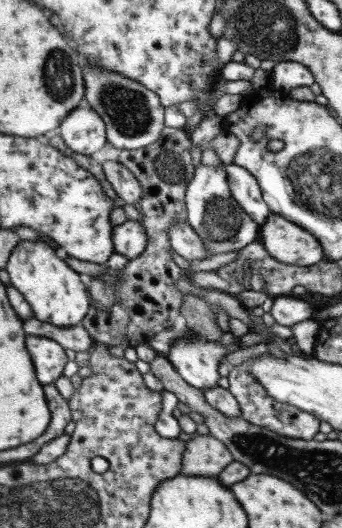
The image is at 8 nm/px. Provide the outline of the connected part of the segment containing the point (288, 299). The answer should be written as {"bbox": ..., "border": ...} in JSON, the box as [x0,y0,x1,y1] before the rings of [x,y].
{"bbox":[270,296,316,326],"border":[[[276,296],[270,311],[274,322],[283,326],[293,326],[297,322],[309,320],[315,316],[316,309],[297,296]]]}

